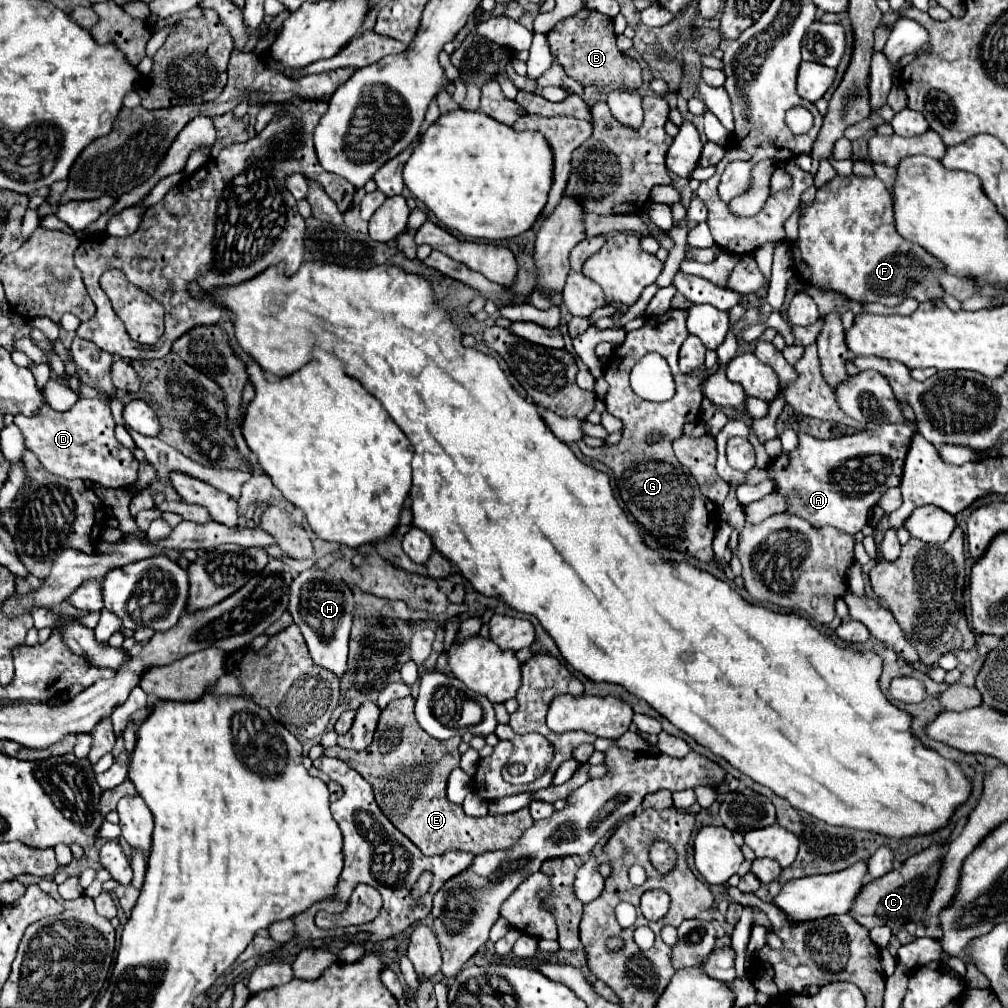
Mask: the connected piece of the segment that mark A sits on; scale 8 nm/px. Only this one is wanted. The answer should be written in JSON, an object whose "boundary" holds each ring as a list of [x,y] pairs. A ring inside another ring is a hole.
{"boundary":[[[729,419],[725,423],[725,427],[719,431],[716,436],[717,457],[715,468],[717,473],[729,481],[729,483],[759,483],[765,481],[765,477],[773,477],[773,487],[775,493],[787,495],[787,511],[795,513],[797,517],[803,517],[805,521],[809,521],[815,527],[823,527],[823,525],[831,525],[839,531],[845,531],[849,535],[855,535],[857,531],[861,531],[865,525],[869,525],[869,509],[873,509],[879,501],[879,497],[891,489],[897,487],[901,481],[901,473],[903,473],[903,461],[905,461],[905,453],[909,447],[909,437],[913,437],[915,429],[909,429],[905,425],[889,425],[889,427],[871,427],[867,431],[861,431],[857,435],[851,437],[837,437],[837,439],[817,439],[809,433],[799,433],[799,445],[795,451],[783,451],[779,457],[775,457],[767,467],[759,469],[755,467],[753,471],[745,473],[737,473],[735,469],[731,469],[727,465],[726,445],[727,441],[735,435],[739,437],[747,437],[749,435],[749,427],[739,421],[739,419]],[[867,455],[881,455],[883,459],[859,459],[859,457],[867,457]]]}

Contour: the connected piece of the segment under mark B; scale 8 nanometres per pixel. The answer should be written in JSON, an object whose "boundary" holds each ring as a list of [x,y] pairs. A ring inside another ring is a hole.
{"boundary":[[[583,9],[581,13],[559,21],[549,33],[547,41],[553,59],[565,69],[565,73],[577,79],[581,85],[595,85],[607,89],[619,85],[621,89],[639,89],[643,85],[643,69],[639,61],[625,57],[615,45],[613,19],[603,17],[603,13]]]}

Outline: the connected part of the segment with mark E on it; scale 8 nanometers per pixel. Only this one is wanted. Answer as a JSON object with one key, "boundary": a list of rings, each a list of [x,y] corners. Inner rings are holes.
{"boundary":[[[405,697],[391,701],[379,717],[379,725],[373,743],[363,751],[349,751],[339,745],[325,749],[325,755],[339,757],[347,761],[359,775],[363,775],[373,791],[375,799],[385,813],[385,817],[409,837],[425,855],[443,855],[449,851],[465,851],[471,855],[481,855],[485,851],[509,849],[521,835],[533,825],[529,807],[523,807],[509,815],[485,815],[469,817],[447,799],[447,777],[459,767],[459,737],[439,741],[427,735],[415,719],[413,713],[415,699]]]}

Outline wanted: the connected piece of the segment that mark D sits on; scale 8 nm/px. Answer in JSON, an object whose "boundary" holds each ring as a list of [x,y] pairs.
{"boundary":[[[79,399],[67,411],[55,411],[51,407],[41,409],[37,417],[15,415],[13,421],[23,437],[27,449],[37,453],[37,459],[51,473],[65,479],[83,479],[99,483],[101,487],[127,487],[137,479],[139,463],[129,449],[115,439],[115,421],[107,401]]]}

